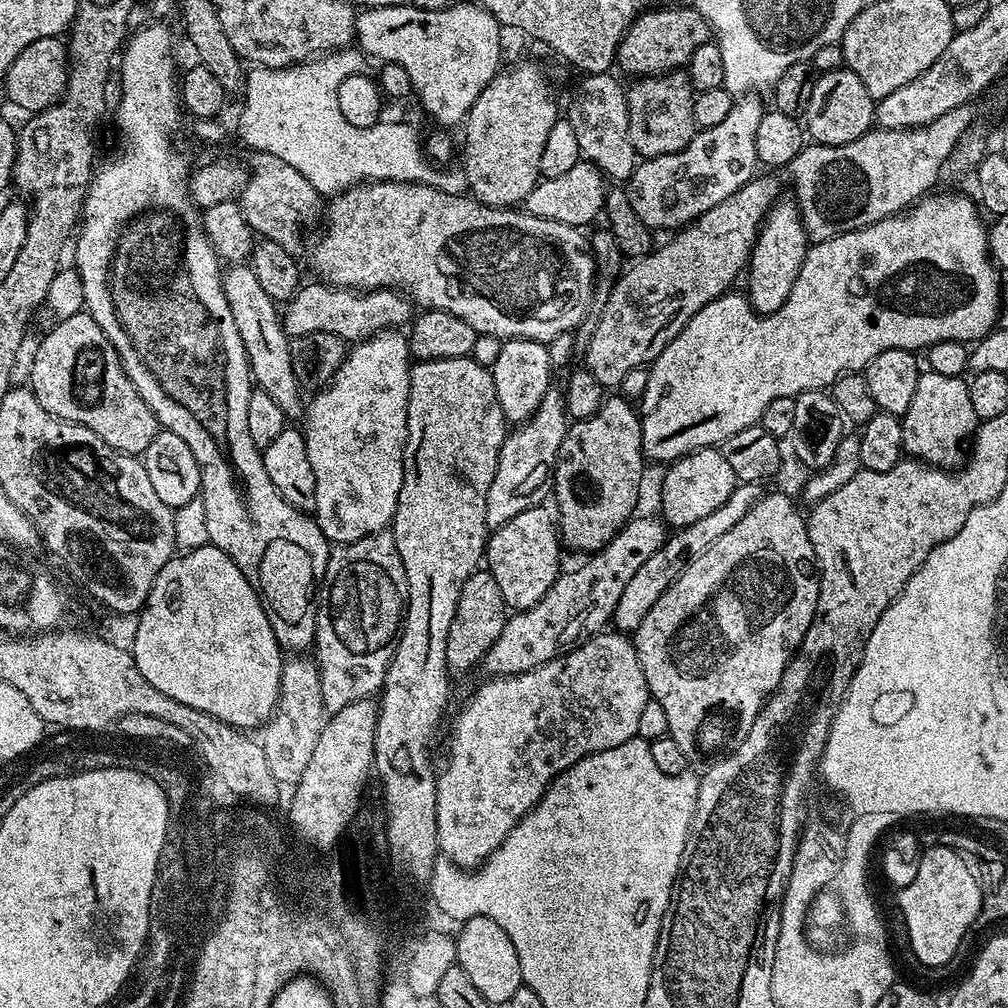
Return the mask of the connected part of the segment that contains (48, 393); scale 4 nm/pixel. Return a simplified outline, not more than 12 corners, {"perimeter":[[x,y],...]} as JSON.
{"perimeter":[[87,311],[51,326],[30,387],[139,457],[158,431]]}

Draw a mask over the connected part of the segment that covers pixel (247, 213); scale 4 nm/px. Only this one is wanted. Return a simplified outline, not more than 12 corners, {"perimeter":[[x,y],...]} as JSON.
{"perimeter":[[256,152],[238,197],[257,237],[299,253],[322,197],[294,166]]}

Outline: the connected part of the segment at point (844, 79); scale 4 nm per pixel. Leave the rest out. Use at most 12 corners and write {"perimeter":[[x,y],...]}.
{"perimeter":[[847,66],[816,77],[802,120],[842,146],[873,127],[877,101]]}

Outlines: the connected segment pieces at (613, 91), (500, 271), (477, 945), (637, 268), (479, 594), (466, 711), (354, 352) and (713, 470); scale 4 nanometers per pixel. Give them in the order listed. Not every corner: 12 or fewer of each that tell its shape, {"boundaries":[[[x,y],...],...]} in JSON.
{"boundaries":[[[585,75],[566,119],[581,155],[624,182],[637,166],[627,91]],[[428,182],[327,201],[312,268],[481,336],[593,311],[581,229]],[[485,916],[459,925],[456,964],[488,1005],[524,983],[510,934]],[[756,174],[635,261],[582,353],[615,389],[745,271]],[[486,570],[466,578],[446,638],[453,677],[498,642],[506,605]],[[616,630],[457,714],[439,851],[479,868],[557,776],[637,739]],[[407,335],[353,343],[307,401],[314,519],[385,531],[404,477]],[[719,447],[671,461],[660,508],[673,529],[699,522],[738,483]]]}

